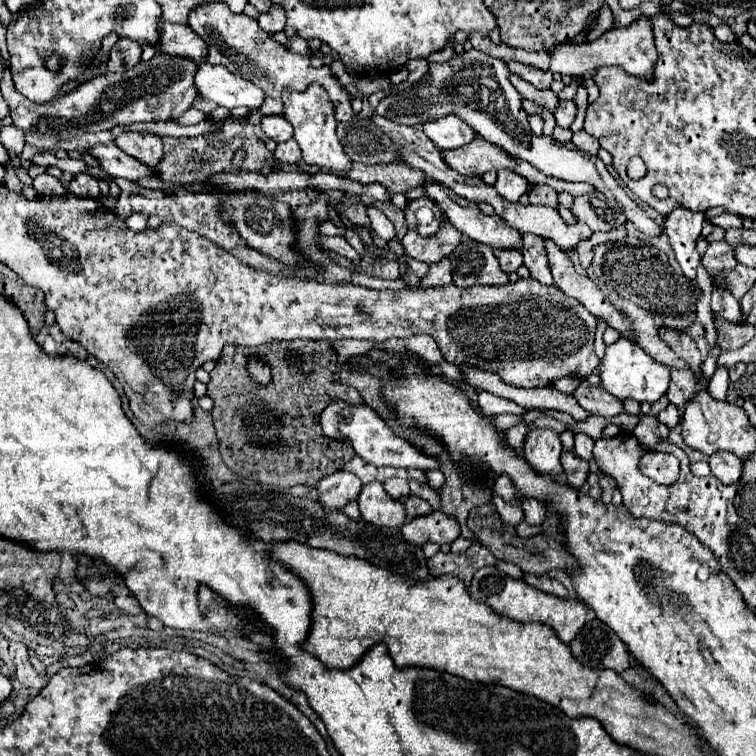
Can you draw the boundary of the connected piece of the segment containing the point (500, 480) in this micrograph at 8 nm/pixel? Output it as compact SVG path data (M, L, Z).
M498 476L494 482L494 490L498 496L504 496L504 500L508 500L508 502L514 498L514 492L516 492L508 476Z

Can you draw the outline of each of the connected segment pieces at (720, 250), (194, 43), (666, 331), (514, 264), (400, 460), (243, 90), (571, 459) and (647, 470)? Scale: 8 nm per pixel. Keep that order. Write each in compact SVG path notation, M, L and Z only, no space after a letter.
M720 240L720 242L712 242L708 246L708 250L702 258L702 264L710 274L716 274L720 270L732 270L738 262L734 258L732 246L726 240Z
M160 22L160 44L156 44L156 48L172 56L190 56L196 62L206 56L204 40L200 40L190 26L172 22Z
M662 328L660 338L676 352L678 358L682 358L690 366L696 380L700 380L702 378L702 356L700 356L694 340L688 334L684 334L680 330L672 330L672 328Z
M494 250L496 258L500 260L500 266L506 274L516 272L522 266L522 254L514 252L514 250Z
M336 400L328 404L328 408L320 414L320 426L324 436L330 440L346 440L358 456L362 456L368 464L374 466L394 466L394 468L420 468L420 470L436 470L438 460L432 456L422 454L418 448L408 444L406 440L398 438L384 420L368 406L364 404L348 404L342 400Z
M200 64L196 72L196 88L200 90L202 98L226 106L228 110L238 106L256 110L266 98L256 84L230 74L224 66L212 64Z
M562 452L560 460L566 474L566 482L574 488L580 488L588 476L588 460L580 458L576 452Z
M648 452L642 458L642 472L658 484L672 484L678 478L678 460L672 454Z

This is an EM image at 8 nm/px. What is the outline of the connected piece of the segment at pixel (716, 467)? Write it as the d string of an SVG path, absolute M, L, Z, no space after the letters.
M716 452L708 458L708 466L712 474L724 484L736 484L742 474L742 460L732 456L730 452Z

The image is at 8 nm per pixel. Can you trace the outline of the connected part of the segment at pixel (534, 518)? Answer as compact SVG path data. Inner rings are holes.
M530 498L530 500L522 502L522 508L524 508L524 516L526 516L524 520L528 524L542 524L542 520L546 516L546 506L542 502Z

